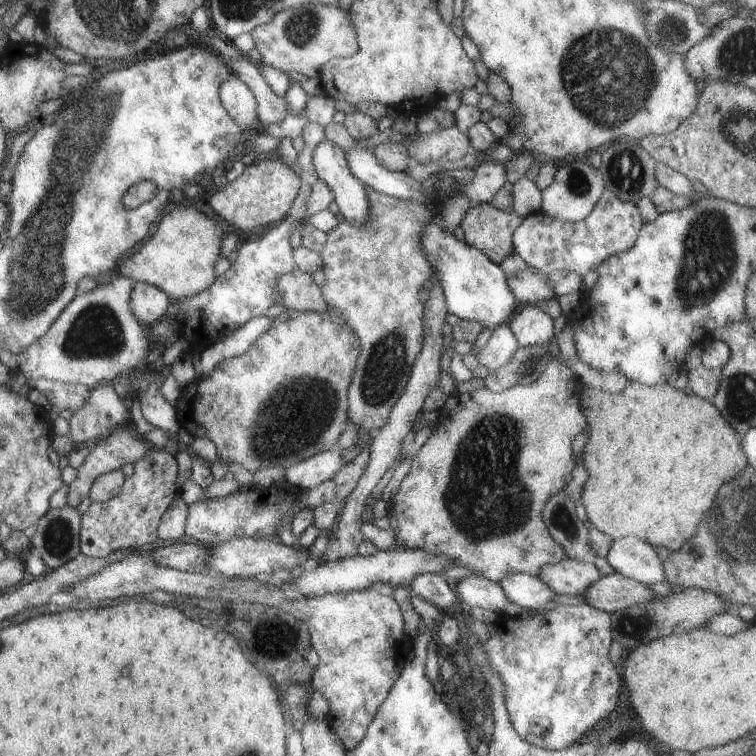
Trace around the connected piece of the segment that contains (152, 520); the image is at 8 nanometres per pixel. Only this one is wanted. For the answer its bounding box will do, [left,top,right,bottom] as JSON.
[78,446,179,558]

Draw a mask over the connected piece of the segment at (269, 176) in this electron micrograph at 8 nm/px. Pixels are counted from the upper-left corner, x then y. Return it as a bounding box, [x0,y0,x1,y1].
[207,160,300,230]

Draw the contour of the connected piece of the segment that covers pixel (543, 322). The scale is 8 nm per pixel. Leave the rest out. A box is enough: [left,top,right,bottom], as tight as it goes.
[509,305,554,347]

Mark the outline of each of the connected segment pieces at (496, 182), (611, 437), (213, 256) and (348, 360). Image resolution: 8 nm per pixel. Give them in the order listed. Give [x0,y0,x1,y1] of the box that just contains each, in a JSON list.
[[463,159,505,204],[578,381,748,550],[115,206,224,300],[173,308,359,473]]

